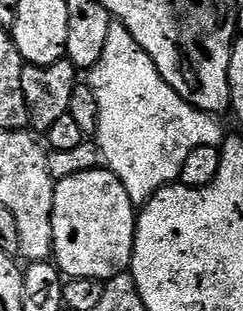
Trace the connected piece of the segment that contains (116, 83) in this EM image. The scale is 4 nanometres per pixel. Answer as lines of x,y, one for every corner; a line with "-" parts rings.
117,21
111,22
108,29
108,41
104,45
104,53
100,61
88,72
88,82
92,93
96,93
96,105
100,105
100,125
96,142
100,159
108,168
109,174
120,177
124,189
128,189
128,197
135,205
144,205
161,187
169,187
179,182
178,174
184,169
184,160
192,149
201,147
218,147
223,142
222,127
215,116
208,111
197,111
156,69
152,57
144,53
140,45

